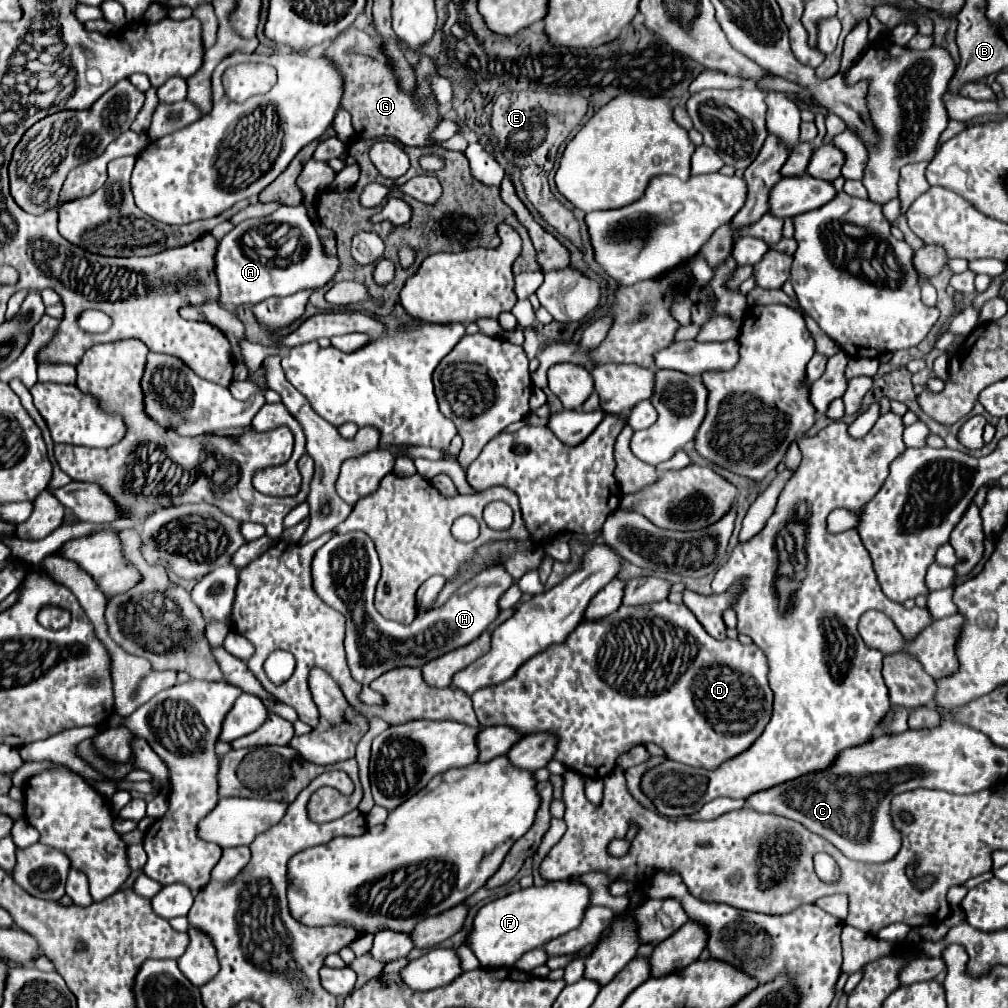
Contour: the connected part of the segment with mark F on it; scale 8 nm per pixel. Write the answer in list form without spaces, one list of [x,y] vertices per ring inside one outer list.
[[[557,880],[545,886],[531,886],[485,904],[477,912],[467,940],[483,968],[513,966],[525,952],[541,948],[549,940],[575,930],[589,906],[591,890],[581,882]]]

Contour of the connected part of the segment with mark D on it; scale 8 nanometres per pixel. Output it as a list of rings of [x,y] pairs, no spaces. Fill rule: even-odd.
[[[661,600],[661,602],[651,602],[651,604],[639,604],[639,606],[623,606],[617,612],[613,612],[611,616],[605,616],[599,620],[583,620],[575,628],[575,632],[569,636],[569,642],[565,642],[557,648],[549,648],[547,652],[543,652],[539,656],[533,656],[531,660],[527,660],[527,664],[523,664],[523,668],[517,670],[517,674],[511,680],[507,680],[505,684],[499,684],[499,686],[477,690],[471,700],[473,700],[473,710],[475,710],[481,726],[487,728],[487,726],[505,724],[505,726],[517,728],[523,734],[549,730],[559,738],[555,760],[559,760],[569,770],[573,770],[585,778],[601,780],[615,770],[617,758],[621,754],[629,752],[631,746],[645,746],[649,742],[661,746],[667,752],[667,756],[675,762],[695,766],[695,768],[705,768],[705,770],[719,768],[719,764],[723,764],[725,760],[731,760],[731,758],[739,756],[741,752],[745,752],[763,734],[763,730],[771,718],[773,692],[767,682],[767,658],[755,644],[743,646],[739,640],[729,640],[729,638],[719,642],[703,630],[699,620],[691,612],[687,612],[687,608],[683,608],[683,604],[673,604],[669,600]]]

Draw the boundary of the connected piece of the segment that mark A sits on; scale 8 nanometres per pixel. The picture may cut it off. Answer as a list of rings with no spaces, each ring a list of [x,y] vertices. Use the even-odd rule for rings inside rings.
[[[303,204],[283,206],[267,218],[241,222],[219,242],[215,262],[215,272],[221,288],[219,302],[225,308],[241,304],[255,306],[265,298],[289,296],[297,290],[319,290],[329,284],[339,270],[339,256],[325,252]],[[283,224],[285,234],[275,234]],[[279,250],[285,254],[279,254]]]

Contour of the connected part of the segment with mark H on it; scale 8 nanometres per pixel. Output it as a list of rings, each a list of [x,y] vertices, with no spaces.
[[[351,532],[331,538],[315,552],[311,569],[313,588],[319,598],[347,616],[347,662],[353,678],[361,684],[373,682],[391,668],[423,666],[437,656],[457,650],[471,640],[477,640],[497,618],[499,598],[513,584],[513,578],[503,572],[501,566],[487,568],[467,584],[463,584],[463,588],[457,588],[455,596],[451,596],[451,600],[447,600],[443,608],[421,612],[411,626],[403,626],[393,620],[385,620],[373,606],[375,584],[381,576],[381,564],[373,540],[367,534]]]

